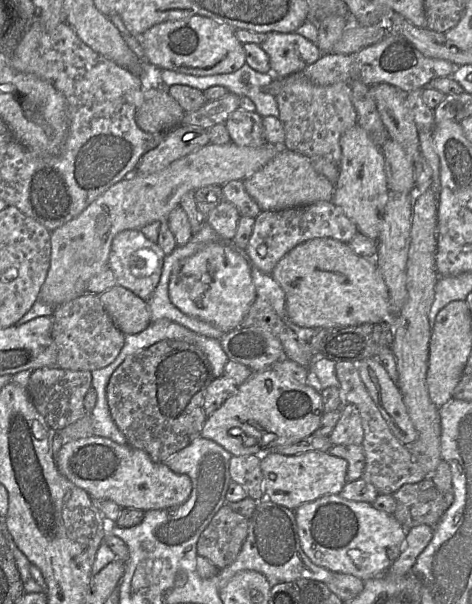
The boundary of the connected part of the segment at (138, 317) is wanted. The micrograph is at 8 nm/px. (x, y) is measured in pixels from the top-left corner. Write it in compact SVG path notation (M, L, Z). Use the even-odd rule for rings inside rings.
M113 286L101 293L99 299L115 326L125 335L137 334L151 323L147 301L125 287Z

